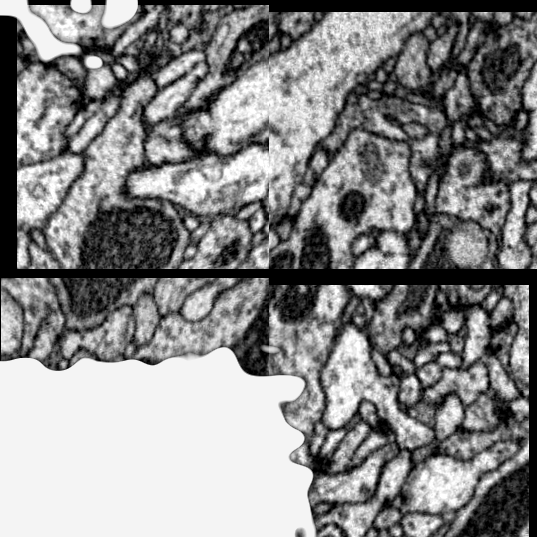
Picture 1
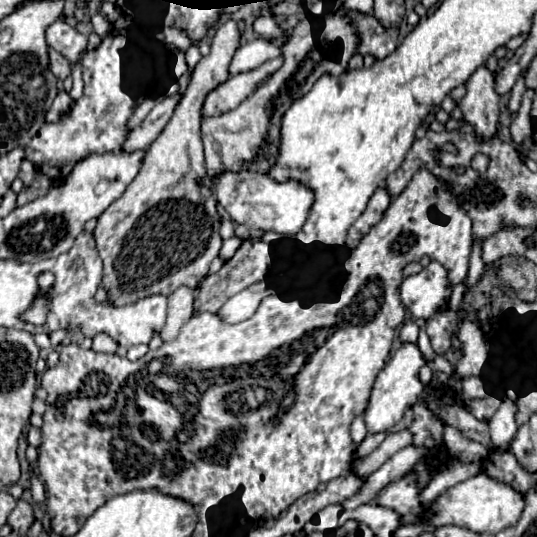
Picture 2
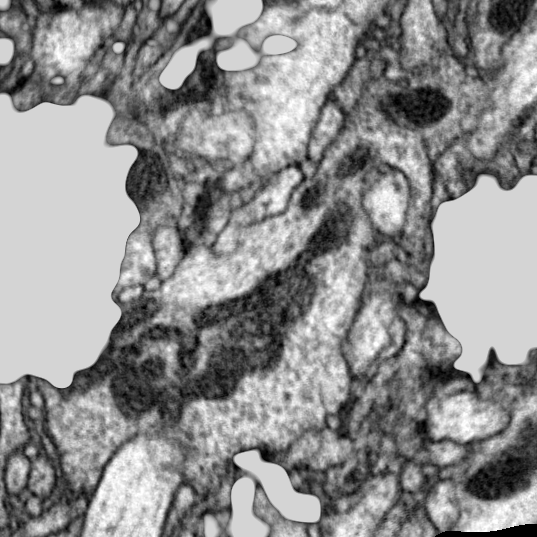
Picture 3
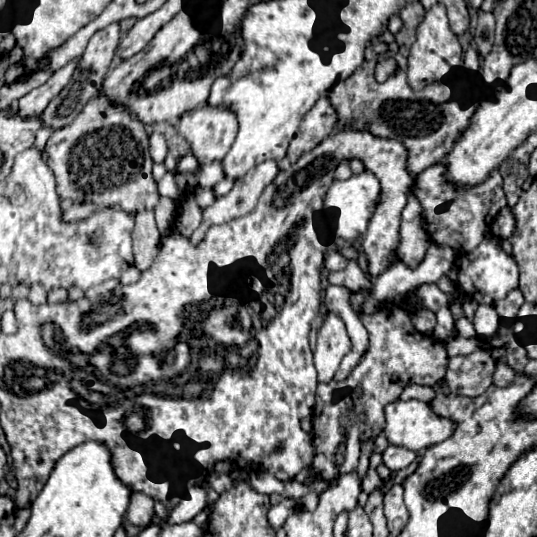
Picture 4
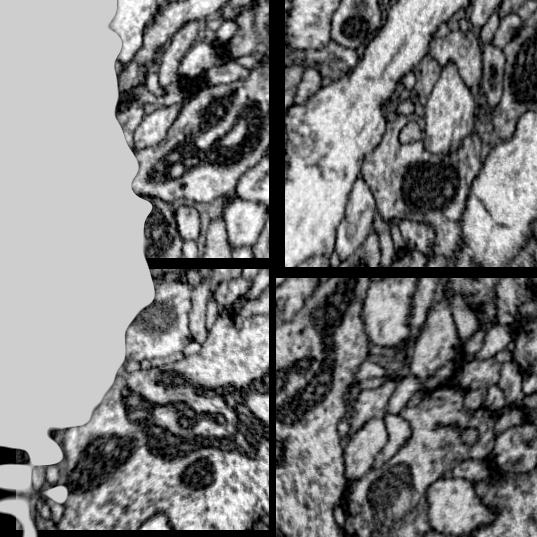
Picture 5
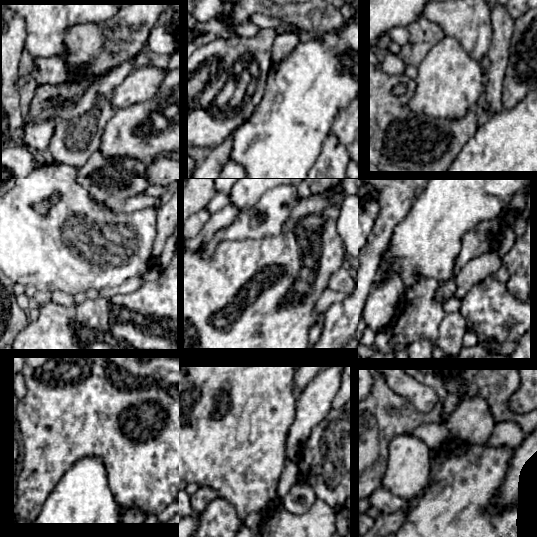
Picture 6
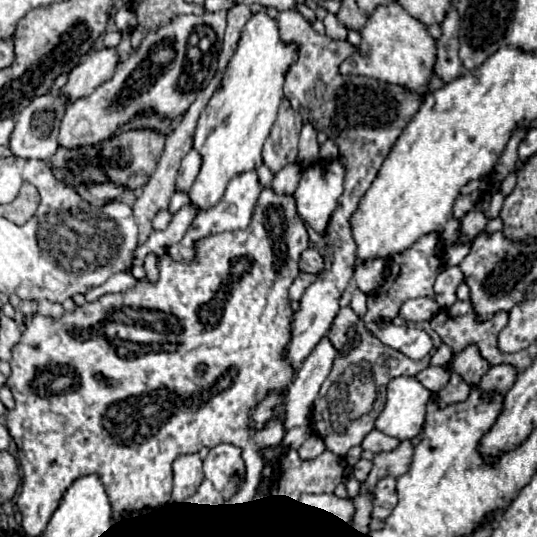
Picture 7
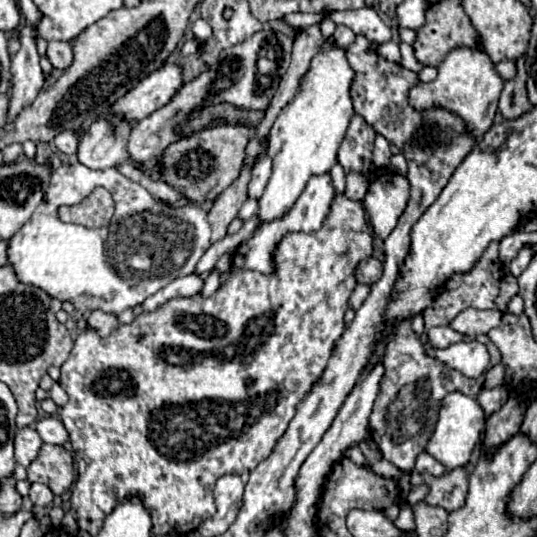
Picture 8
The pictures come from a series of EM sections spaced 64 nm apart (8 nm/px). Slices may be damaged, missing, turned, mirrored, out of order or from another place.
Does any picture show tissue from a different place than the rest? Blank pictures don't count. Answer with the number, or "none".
none

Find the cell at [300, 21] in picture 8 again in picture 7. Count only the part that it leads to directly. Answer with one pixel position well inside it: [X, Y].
[212, 3]

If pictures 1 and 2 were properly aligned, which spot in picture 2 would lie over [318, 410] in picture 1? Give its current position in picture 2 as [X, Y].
[366, 408]

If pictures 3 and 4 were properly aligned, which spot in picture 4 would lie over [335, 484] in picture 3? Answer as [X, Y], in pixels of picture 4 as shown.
[306, 484]

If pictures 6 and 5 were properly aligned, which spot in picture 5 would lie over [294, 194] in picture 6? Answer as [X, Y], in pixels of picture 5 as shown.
[312, 282]

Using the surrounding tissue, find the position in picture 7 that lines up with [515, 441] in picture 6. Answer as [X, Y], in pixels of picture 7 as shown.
[516, 375]

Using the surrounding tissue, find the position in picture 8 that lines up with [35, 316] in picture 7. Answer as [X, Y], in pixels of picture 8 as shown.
[90, 323]

